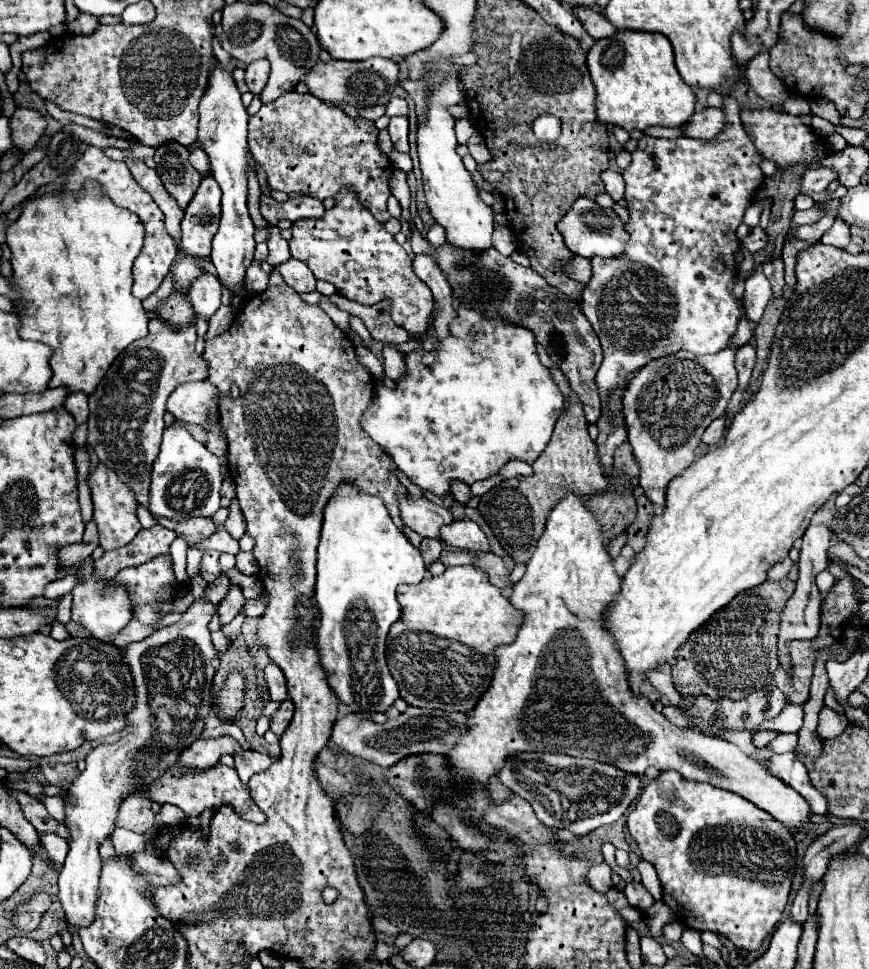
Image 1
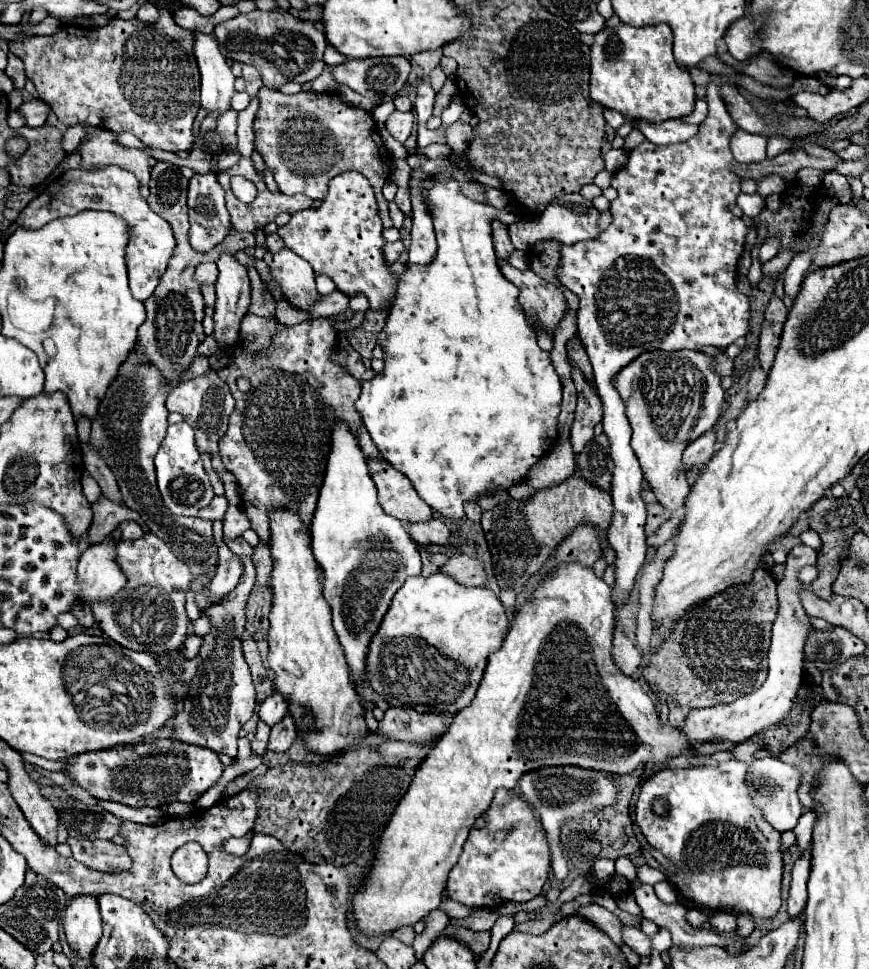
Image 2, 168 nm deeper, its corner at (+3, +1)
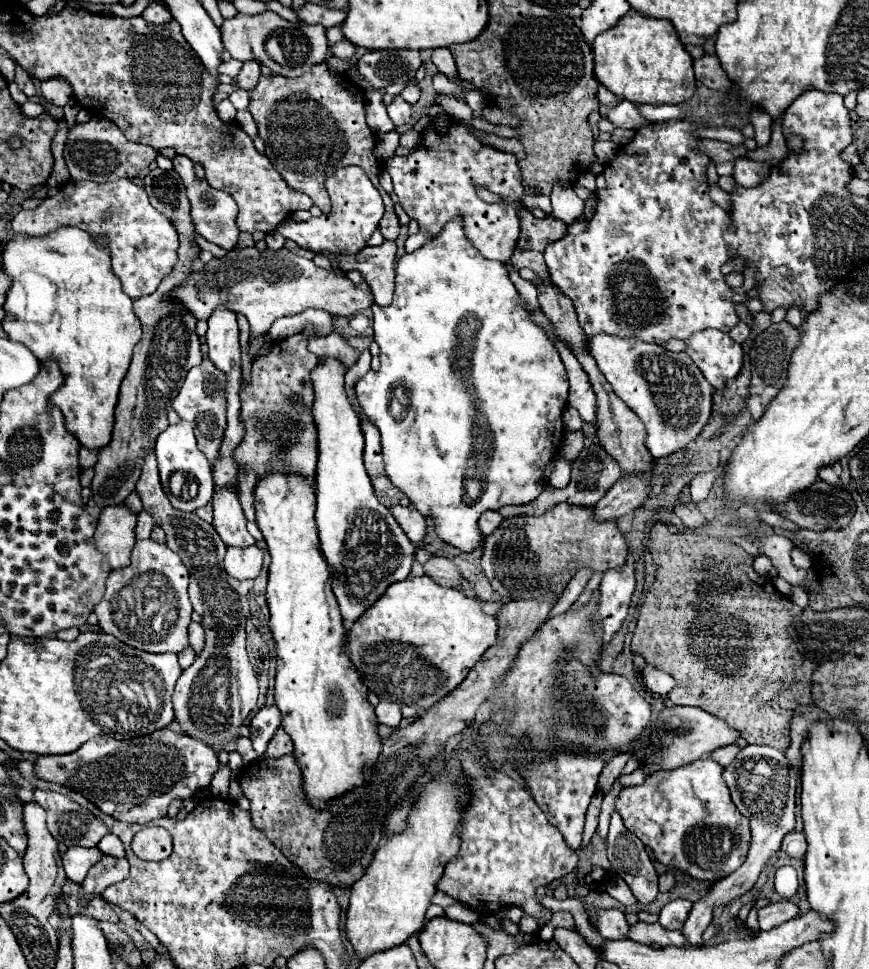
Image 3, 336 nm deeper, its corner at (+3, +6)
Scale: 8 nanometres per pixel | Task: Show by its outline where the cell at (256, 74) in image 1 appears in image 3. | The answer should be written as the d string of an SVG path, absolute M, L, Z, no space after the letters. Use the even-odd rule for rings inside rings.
M256 60L244 62L244 66L238 74L238 86L244 90L252 90L252 88L256 88L258 78L260 78L260 64Z

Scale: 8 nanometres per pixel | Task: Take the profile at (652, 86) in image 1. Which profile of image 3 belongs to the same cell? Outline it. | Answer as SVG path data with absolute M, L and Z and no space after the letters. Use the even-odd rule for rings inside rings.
M630 12L604 34L598 34L594 44L594 74L600 84L622 100L634 104L680 104L692 98L696 90L692 56L684 50L670 20L648 18L640 12Z

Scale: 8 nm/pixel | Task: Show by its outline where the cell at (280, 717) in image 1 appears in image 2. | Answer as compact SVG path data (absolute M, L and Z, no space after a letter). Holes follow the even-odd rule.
M290 713L284 715L282 721L278 721L276 725L272 725L270 729L270 741L268 741L268 749L272 751L288 751L290 745L294 743L294 739L298 737L298 731L296 731L296 723L294 723L294 717Z

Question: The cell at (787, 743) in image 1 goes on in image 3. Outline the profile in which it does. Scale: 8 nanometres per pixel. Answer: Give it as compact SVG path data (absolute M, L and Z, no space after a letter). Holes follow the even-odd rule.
M700 758L688 766L676 770L660 770L650 774L640 786L622 788L616 796L614 810L622 816L624 826L652 848L656 860L668 868L686 872L696 880L716 882L740 868L748 856L750 828L748 820L740 818L736 806L730 800L728 786L722 780L722 766L712 758Z

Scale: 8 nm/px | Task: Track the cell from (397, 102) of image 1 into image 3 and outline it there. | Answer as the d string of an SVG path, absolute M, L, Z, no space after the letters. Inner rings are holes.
M414 82L414 84L408 84L408 86L400 92L400 96L402 96L408 104L416 104L418 98L420 98L420 88L418 88L418 84L416 84L416 82Z

